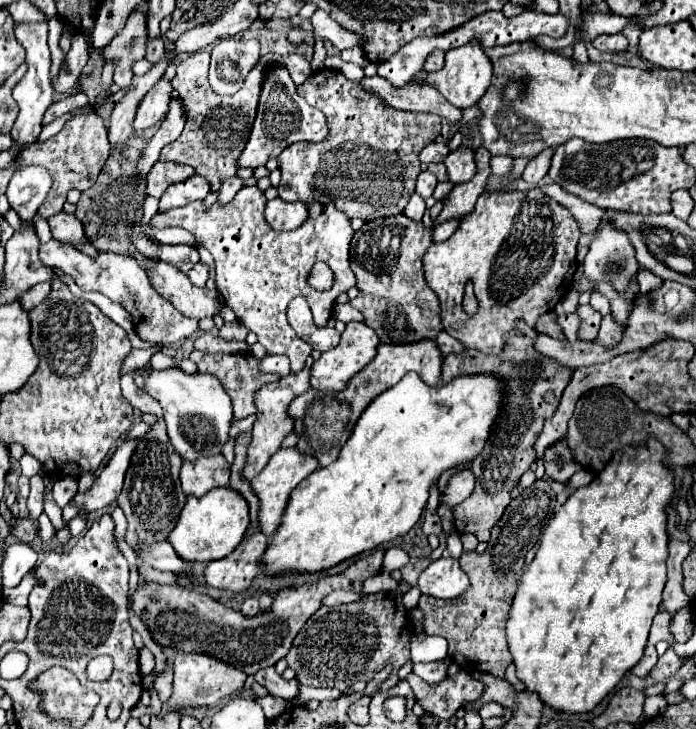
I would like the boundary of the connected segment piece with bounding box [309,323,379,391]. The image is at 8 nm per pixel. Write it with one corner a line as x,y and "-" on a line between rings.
347,323
345,331
341,333
341,341
337,347
333,347
331,351
321,353
321,357
311,365
311,387
317,391
323,389
331,389
331,391
343,391
345,385
349,383
349,379
359,373
367,363
373,361
375,353
377,353
377,345
379,345
379,337
377,333
367,327
365,323

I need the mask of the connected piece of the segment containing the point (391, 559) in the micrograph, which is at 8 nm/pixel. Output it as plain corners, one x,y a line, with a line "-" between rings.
397,547
390,548
384,554
382,570
391,573
404,567
409,560
410,558
404,550

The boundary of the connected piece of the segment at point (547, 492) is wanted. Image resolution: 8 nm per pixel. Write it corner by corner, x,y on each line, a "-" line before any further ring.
535,481
531,487
509,503
499,523
491,529
491,541
483,555
471,551
463,553
461,569
467,573
471,587
455,599
443,601
423,595
419,607
425,613
425,633
441,635
449,641
449,657
465,671
481,671
503,677
507,665
511,663
511,653
507,653
505,641
505,621
509,617
511,599
517,591
519,577
525,567
525,553
537,543
545,523
553,517
553,507
557,507
555,491
547,481

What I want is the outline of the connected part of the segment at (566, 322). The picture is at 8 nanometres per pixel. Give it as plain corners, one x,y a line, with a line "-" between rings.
573,313
573,315
559,315
557,319
559,319
561,327
565,329
567,341
569,341
569,343
577,341
577,329
579,329
579,325
581,325
581,317
579,317
577,313

